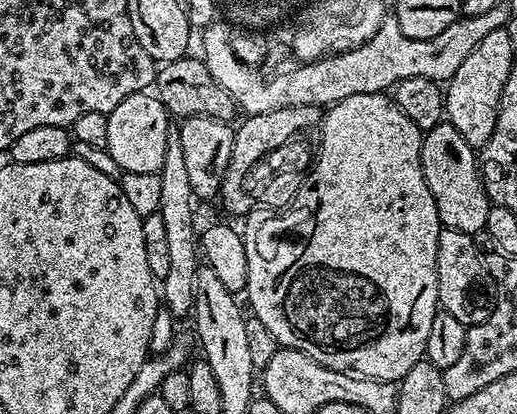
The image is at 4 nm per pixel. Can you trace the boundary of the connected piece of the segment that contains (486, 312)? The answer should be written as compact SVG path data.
M444 228L439 232L437 241L437 301L440 309L451 312L451 316L455 316L455 320L459 320L459 324L463 324L466 328L475 324L483 324L483 320L491 316L491 308L495 308L495 296L497 295L495 284L485 267L483 250L477 247L477 241L474 235L467 232Z

